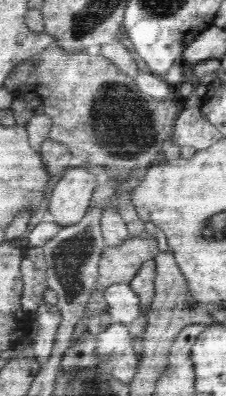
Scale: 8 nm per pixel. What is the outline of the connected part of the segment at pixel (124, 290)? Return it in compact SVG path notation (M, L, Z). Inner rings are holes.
M117 283L107 287L105 291L107 312L114 323L129 324L141 315L140 298L132 290L130 284Z

